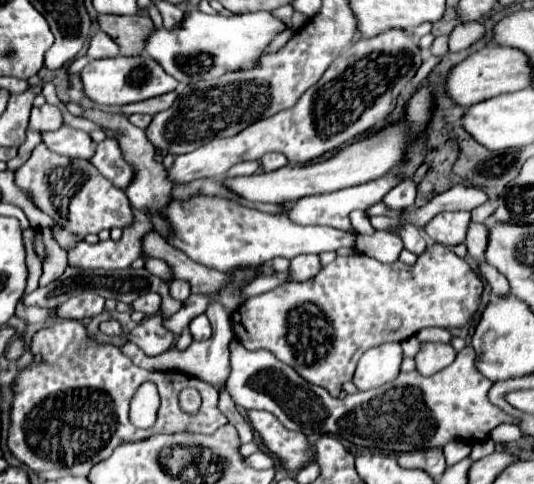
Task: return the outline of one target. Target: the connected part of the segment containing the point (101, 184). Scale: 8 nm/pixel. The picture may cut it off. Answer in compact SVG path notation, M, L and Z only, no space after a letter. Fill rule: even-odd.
M38 145L32 157L16 171L16 185L24 191L30 191L36 207L60 223L60 227L54 229L54 235L64 249L84 239L88 233L98 233L102 229L114 227L124 229L134 221L126 193L106 181L90 161L62 157L52 153L46 145Z

